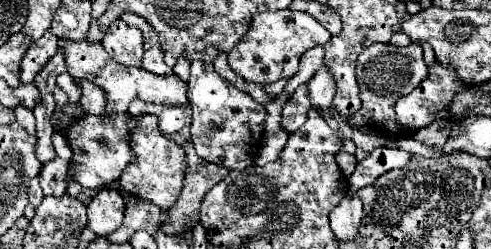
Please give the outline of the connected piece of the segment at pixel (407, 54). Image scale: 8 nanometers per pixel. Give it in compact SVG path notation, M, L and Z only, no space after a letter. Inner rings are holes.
M411 42L407 48L397 48L393 44L369 46L357 58L357 82L359 82L359 90L361 90L363 108L351 118L351 122L355 126L383 128L383 130L387 130L387 132L381 132L385 136L393 136L393 138L405 136L405 134L395 134L395 130L399 130L399 122L395 122L397 120L395 118L395 102L399 96L403 96L403 92L405 94L413 92L425 76L427 76L427 64L423 62L421 44Z

